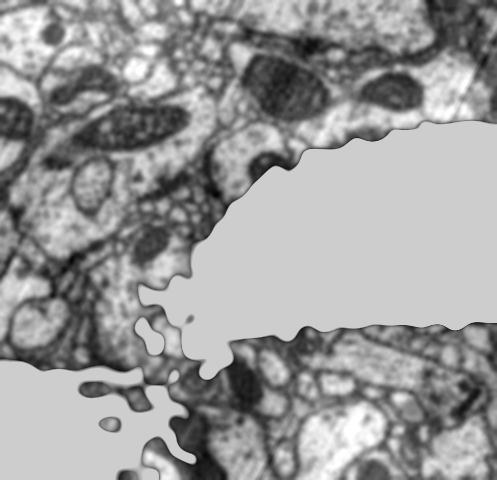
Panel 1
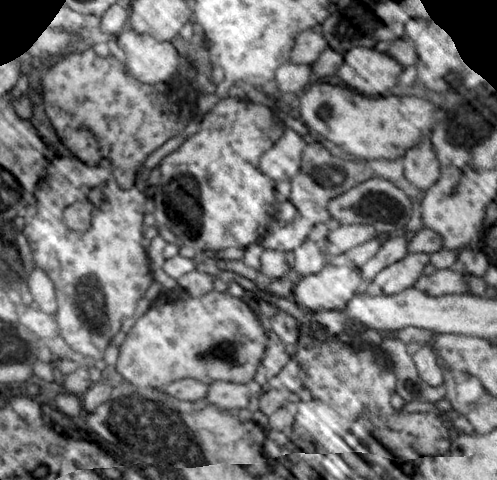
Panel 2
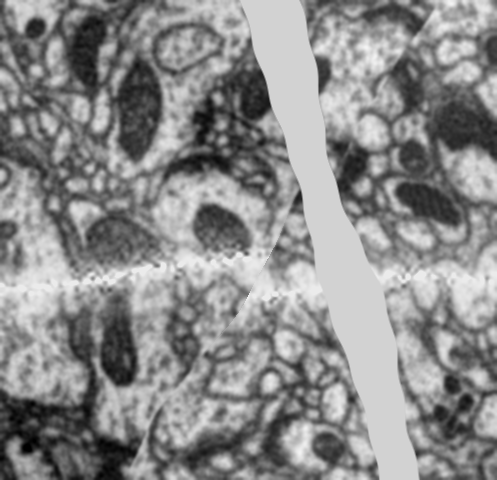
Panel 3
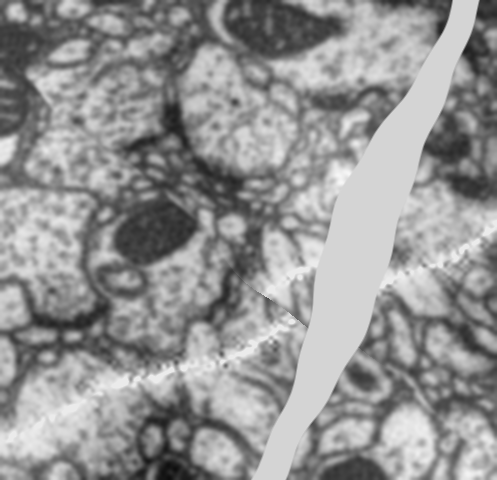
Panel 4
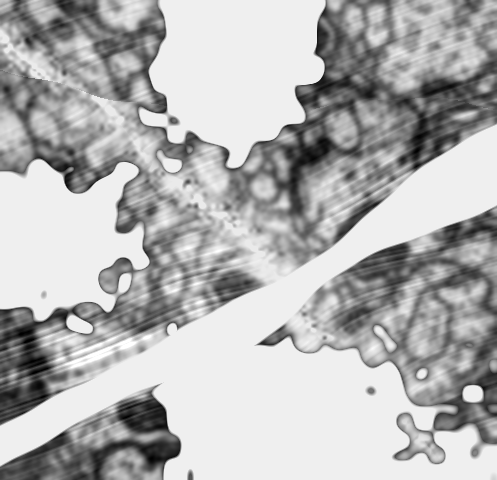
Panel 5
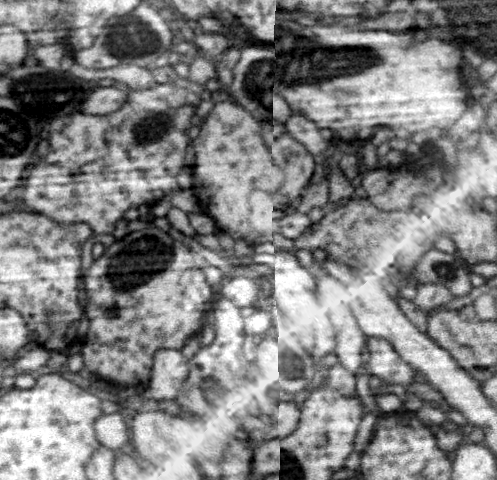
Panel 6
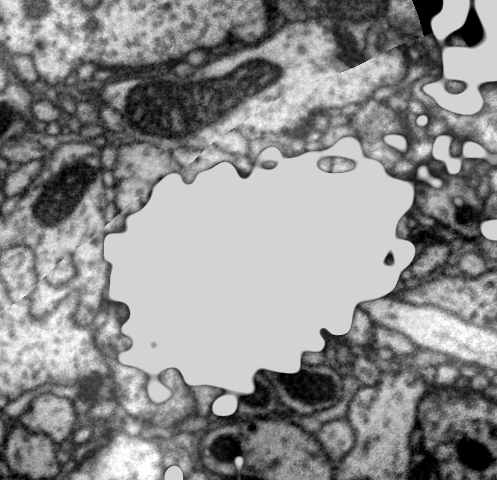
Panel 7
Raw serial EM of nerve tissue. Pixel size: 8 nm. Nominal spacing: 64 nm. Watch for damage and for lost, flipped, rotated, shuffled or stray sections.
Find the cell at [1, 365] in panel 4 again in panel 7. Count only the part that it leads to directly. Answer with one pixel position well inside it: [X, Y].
[33, 457]

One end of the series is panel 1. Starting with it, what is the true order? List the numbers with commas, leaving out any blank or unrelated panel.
1, 3, 5, 7, 2, 6, 4

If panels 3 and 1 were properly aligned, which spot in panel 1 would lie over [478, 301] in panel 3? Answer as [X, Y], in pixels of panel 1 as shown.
[361, 434]

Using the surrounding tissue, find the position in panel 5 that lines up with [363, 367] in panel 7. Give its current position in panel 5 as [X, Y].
[151, 43]

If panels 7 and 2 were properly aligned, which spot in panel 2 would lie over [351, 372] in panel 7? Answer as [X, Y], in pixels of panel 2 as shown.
[406, 237]

